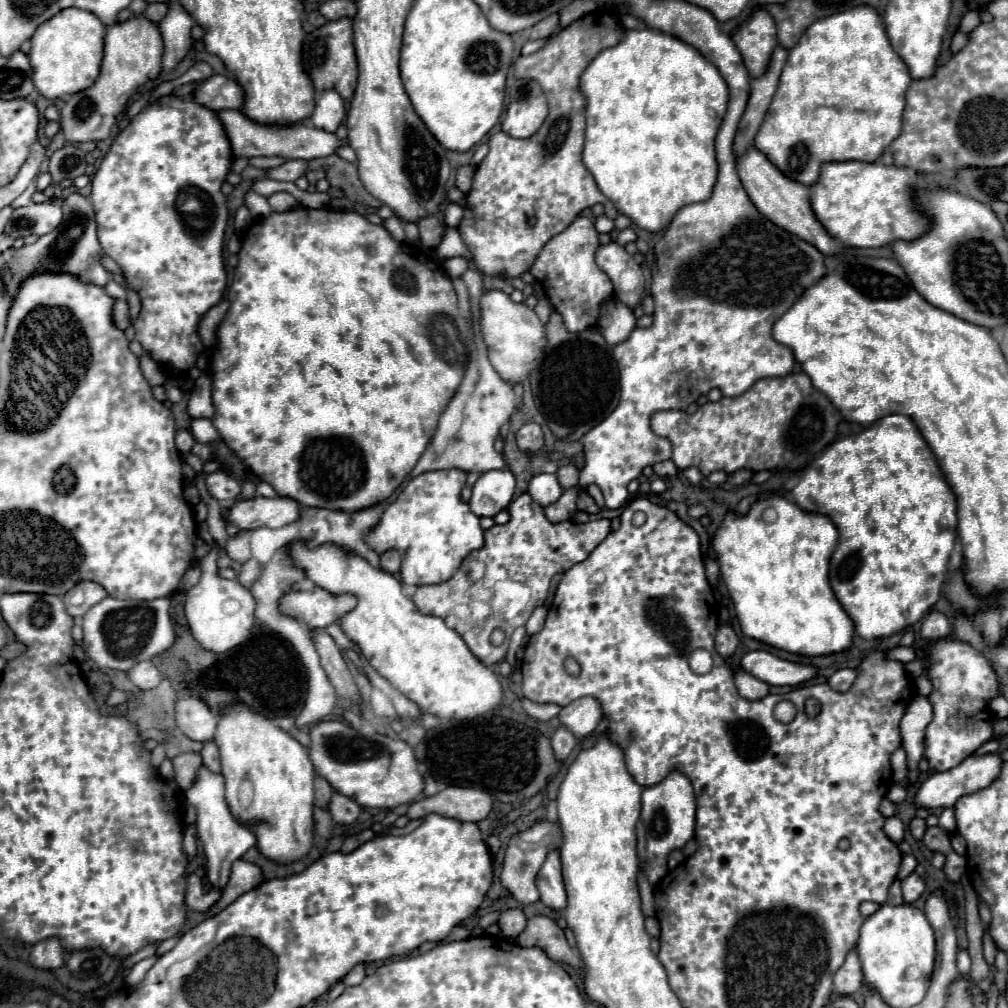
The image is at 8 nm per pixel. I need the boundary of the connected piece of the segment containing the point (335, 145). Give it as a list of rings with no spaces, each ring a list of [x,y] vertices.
[[[220,110],[216,112],[220,118],[224,132],[228,134],[228,142],[232,144],[234,158],[254,158],[254,156],[284,156],[284,158],[326,158],[332,156],[340,146],[346,144],[346,140],[340,140],[336,134],[326,130],[316,130],[308,124],[292,124],[292,126],[262,126],[252,120],[248,120],[238,110]]]

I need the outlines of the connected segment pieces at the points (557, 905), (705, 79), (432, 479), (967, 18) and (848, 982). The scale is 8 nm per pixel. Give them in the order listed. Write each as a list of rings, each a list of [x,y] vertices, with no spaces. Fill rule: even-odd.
[[[554,850],[548,854],[544,866],[538,872],[536,886],[540,892],[540,900],[552,908],[552,910],[564,910],[566,908],[566,890],[562,882],[562,864],[560,854]]]
[[[626,30],[624,40],[612,48],[602,50],[592,62],[590,66],[584,70],[582,80],[580,80],[582,92],[588,100],[586,104],[586,144],[584,144],[584,166],[590,170],[590,174],[594,176],[598,188],[602,190],[602,194],[616,206],[616,210],[620,214],[626,214],[638,228],[648,230],[648,232],[660,232],[664,226],[668,226],[668,222],[674,218],[676,210],[680,210],[680,206],[686,206],[688,202],[702,202],[708,200],[712,194],[712,186],[716,182],[716,152],[714,152],[714,138],[718,134],[718,128],[722,124],[722,118],[726,114],[726,104],[728,104],[728,86],[724,82],[724,78],[720,78],[720,72],[716,70],[716,66],[712,66],[712,62],[708,62],[694,46],[688,46],[686,42],[668,36],[664,32],[658,30]]]
[[[438,470],[424,472],[410,480],[410,484],[400,492],[398,500],[392,502],[382,514],[374,532],[366,536],[366,542],[384,552],[386,548],[396,548],[402,554],[402,582],[404,584],[440,584],[456,574],[460,562],[484,544],[484,530],[480,528],[480,518],[470,512],[470,506],[460,500],[460,490],[466,482],[466,474],[460,470]]]
[[[970,10],[970,12],[964,14],[964,18],[960,22],[960,32],[972,32],[980,22],[982,22],[980,14],[976,10]]]
[[[850,950],[846,956],[846,962],[834,974],[834,990],[842,996],[850,996],[862,988],[862,978],[864,978],[864,974],[862,974],[858,954],[856,954],[856,950]]]

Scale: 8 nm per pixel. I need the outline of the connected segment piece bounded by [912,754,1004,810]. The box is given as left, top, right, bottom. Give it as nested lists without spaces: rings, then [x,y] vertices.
[[[972,754],[964,762],[960,762],[956,768],[928,776],[918,788],[918,792],[914,794],[912,804],[916,808],[928,808],[928,810],[930,808],[952,808],[960,796],[974,794],[976,790],[982,790],[984,786],[992,784],[1000,776],[1002,762],[1004,760],[1000,758],[1000,754]]]

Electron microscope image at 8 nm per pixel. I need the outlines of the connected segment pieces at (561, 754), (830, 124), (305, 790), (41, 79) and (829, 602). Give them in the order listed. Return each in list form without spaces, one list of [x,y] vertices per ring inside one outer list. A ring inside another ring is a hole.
[[[558,728],[556,732],[554,732],[554,736],[552,736],[552,748],[554,748],[554,756],[556,756],[556,760],[562,764],[566,758],[568,758],[568,754],[574,750],[574,746],[576,746],[576,738],[572,736],[572,732],[568,732],[566,728]]]
[[[858,6],[816,20],[802,34],[800,42],[788,52],[778,90],[756,134],[754,148],[762,152],[784,176],[804,186],[818,182],[820,166],[824,162],[876,162],[890,142],[900,134],[904,94],[910,82],[912,78],[908,68],[892,50],[880,16],[872,6]]]
[[[244,704],[232,706],[220,716],[214,742],[220,748],[228,808],[238,822],[246,824],[256,834],[258,852],[276,864],[292,864],[304,858],[310,852],[314,840],[312,810],[314,810],[314,776],[316,776],[306,748],[300,742],[296,742],[288,732],[280,730],[270,718],[252,712]]]
[[[66,8],[40,24],[32,36],[30,64],[36,90],[46,98],[62,98],[64,94],[76,94],[92,86],[100,74],[104,58],[104,24],[86,10]]]
[[[770,496],[766,500],[752,504],[746,516],[728,512],[714,536],[712,546],[716,550],[722,580],[730,592],[735,618],[740,622],[742,634],[760,640],[768,646],[774,646],[778,650],[810,658],[838,654],[852,648],[854,622],[836,600],[828,580],[830,556],[836,548],[836,542],[838,542],[838,530],[828,516],[816,512],[804,512],[802,508],[790,504],[786,498],[780,496]],[[764,508],[772,508],[776,512],[774,522],[762,520]]]

